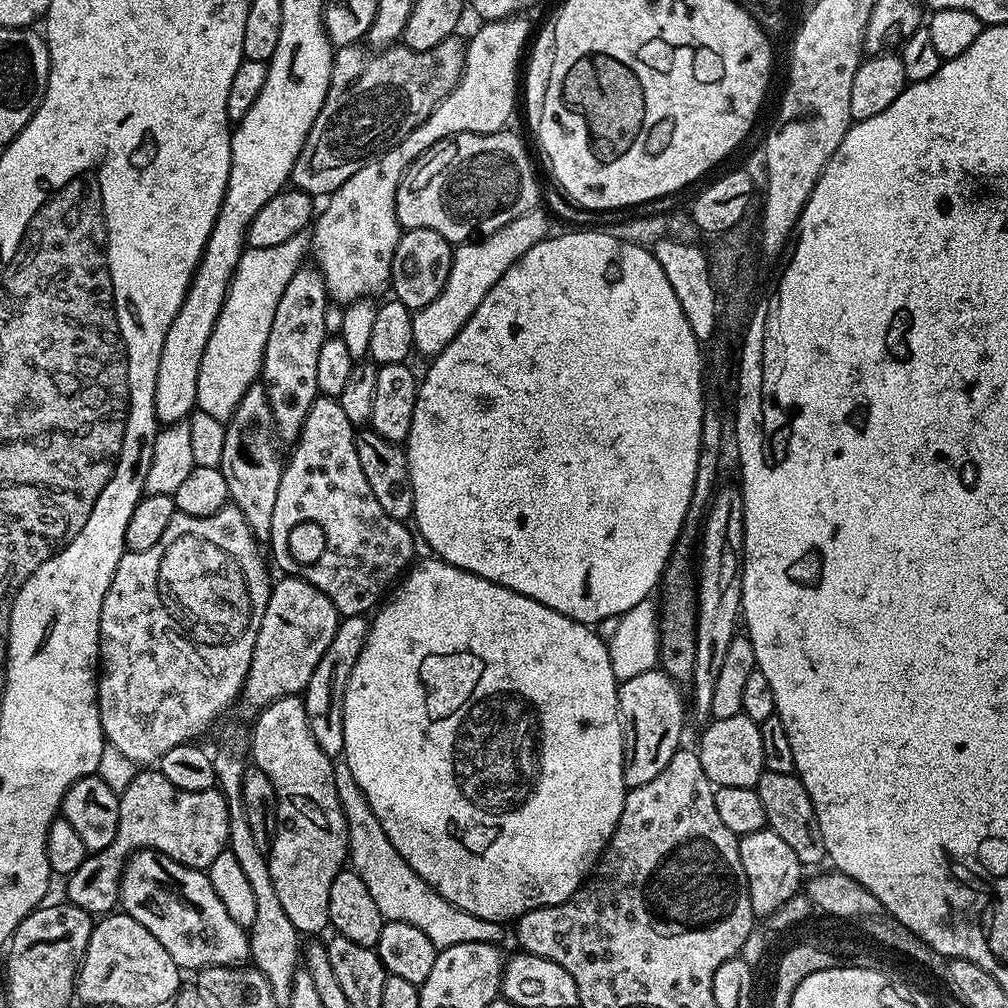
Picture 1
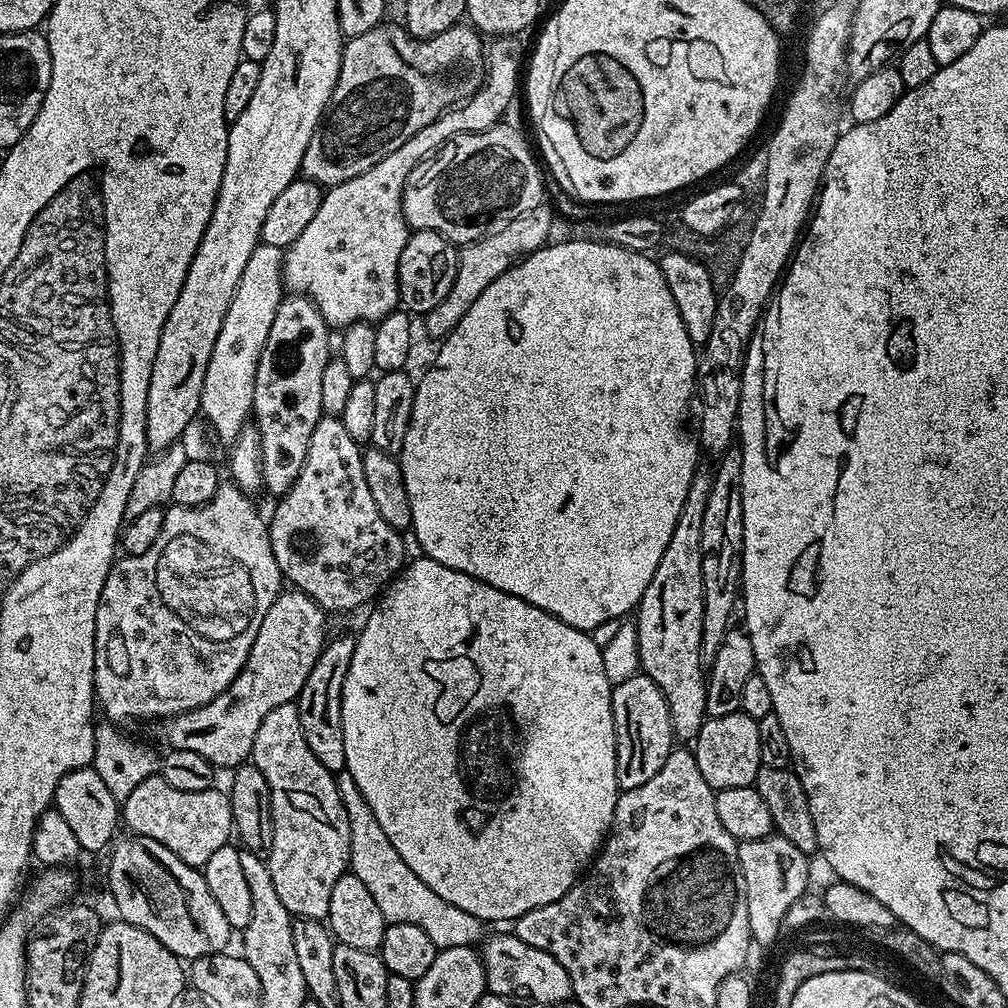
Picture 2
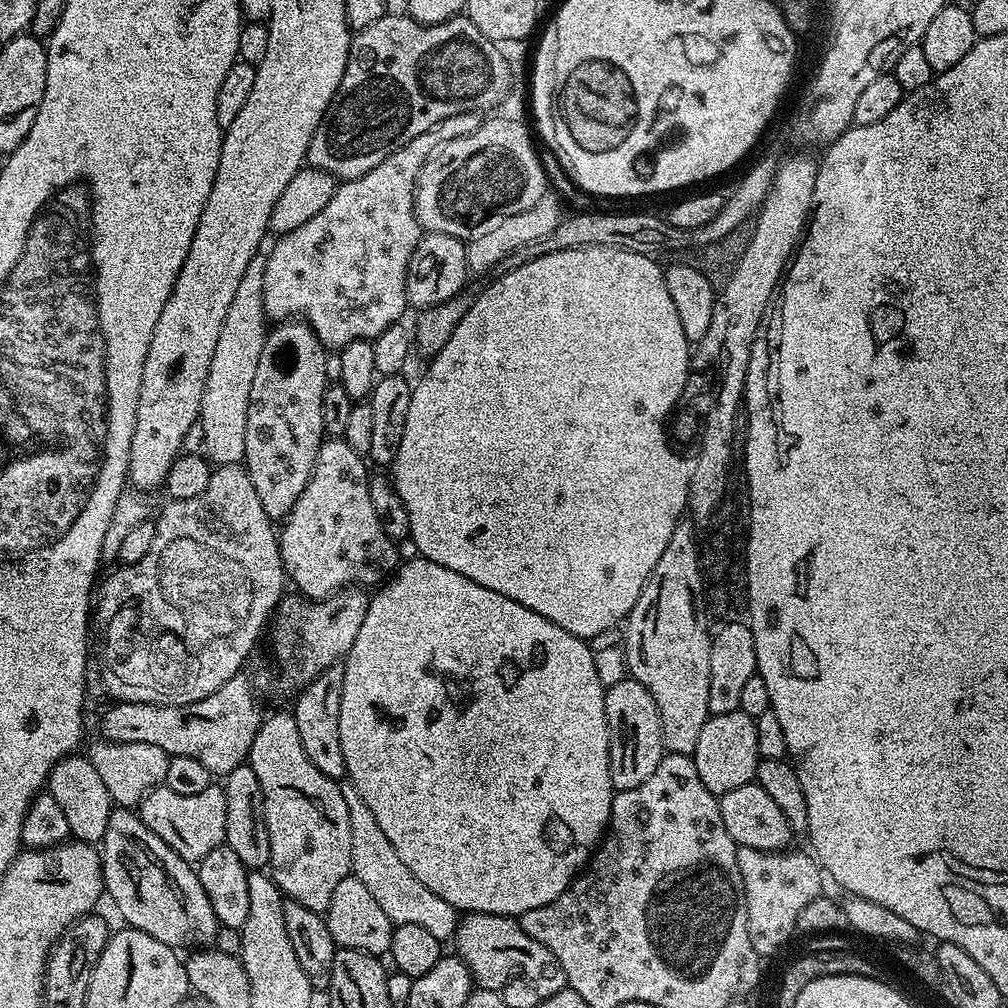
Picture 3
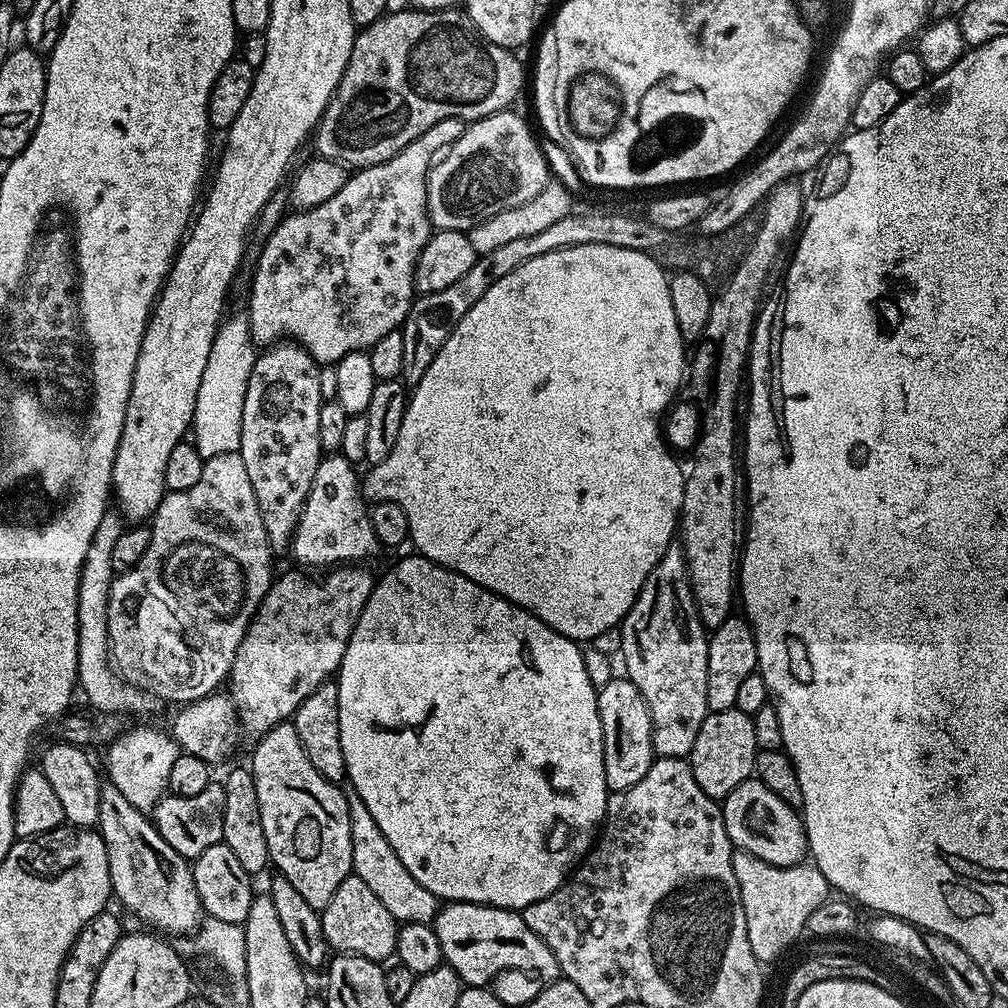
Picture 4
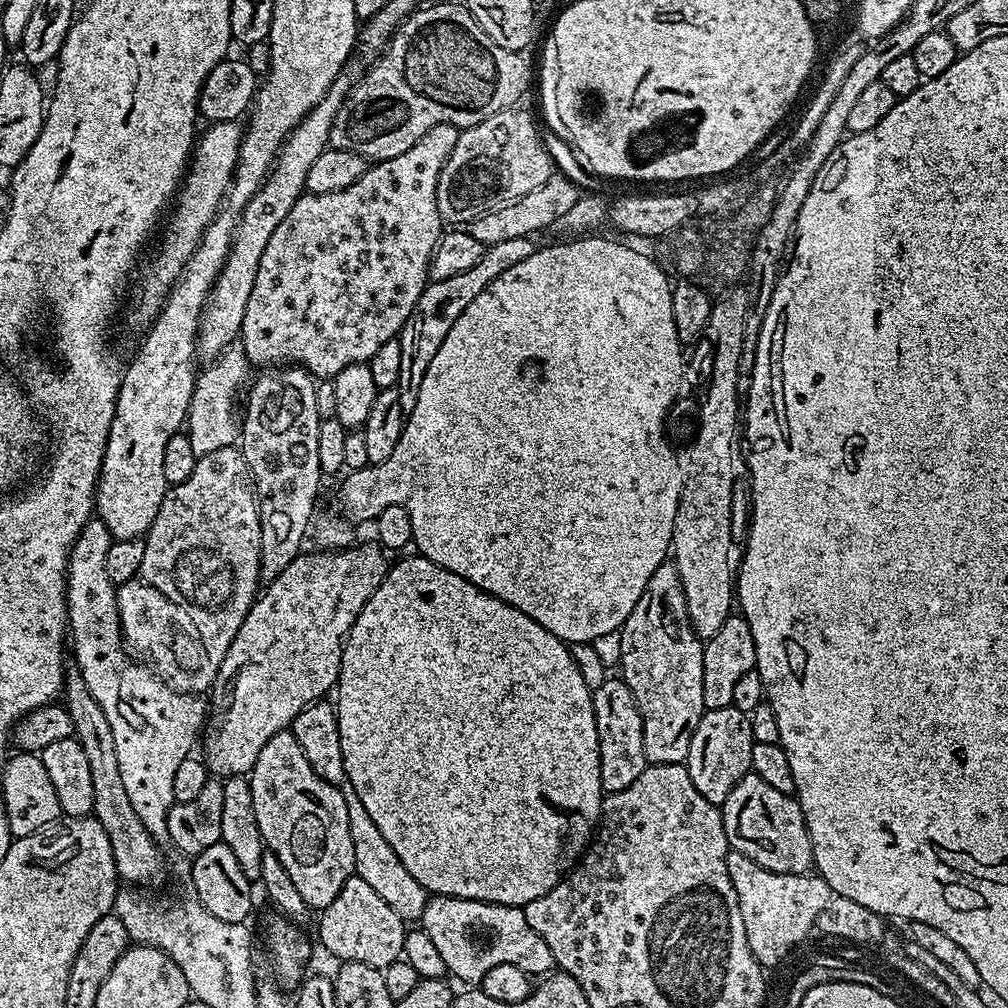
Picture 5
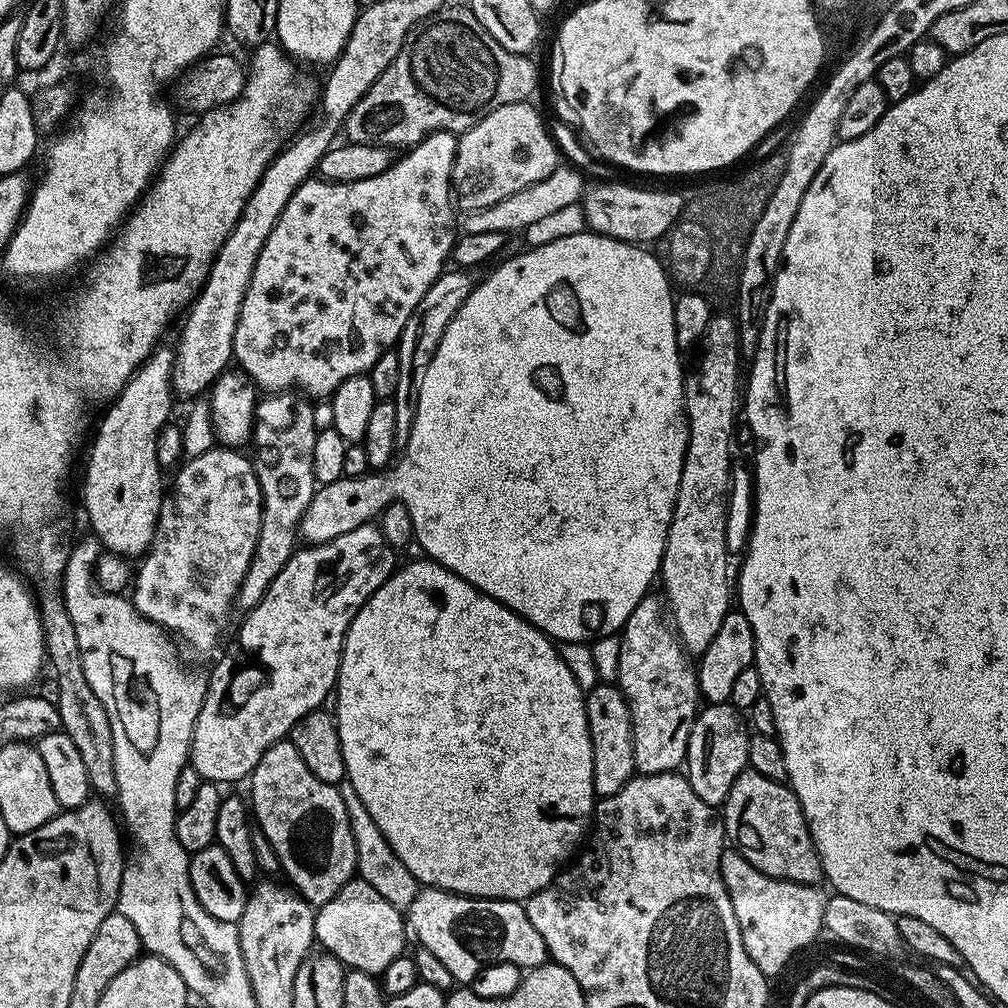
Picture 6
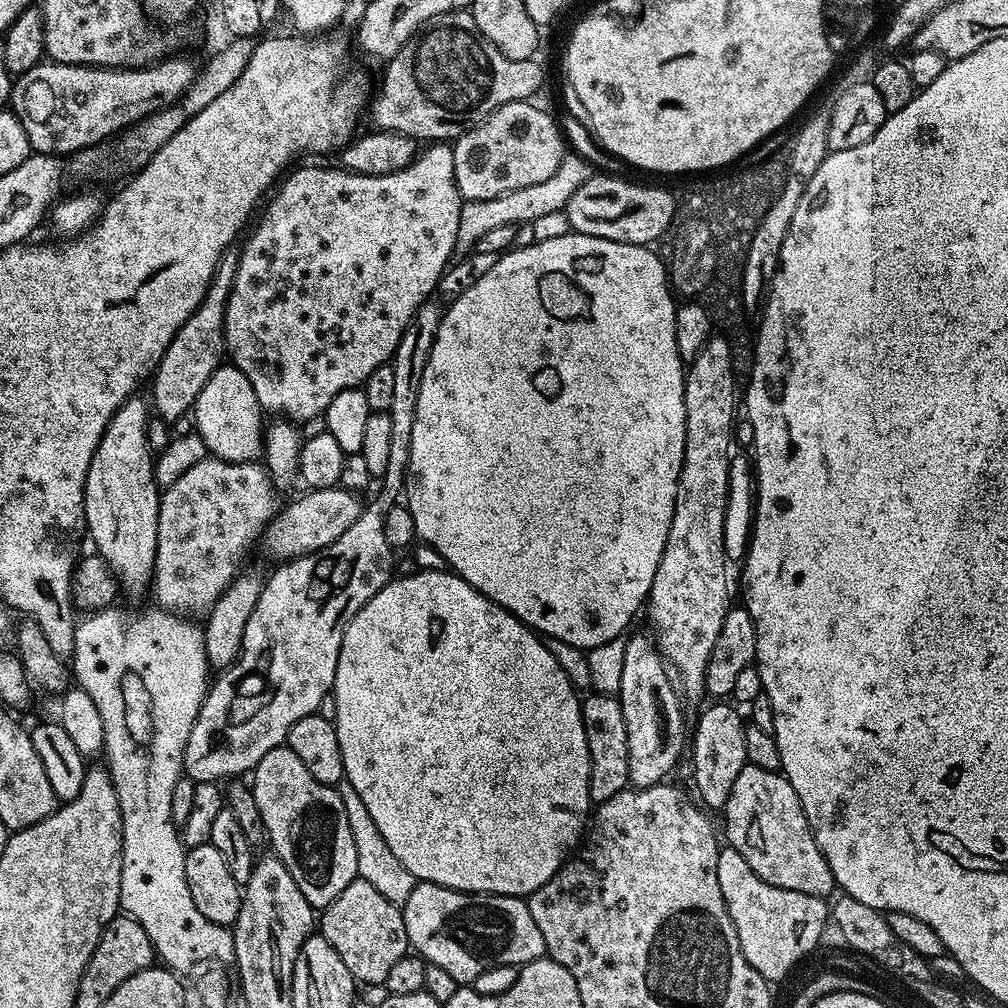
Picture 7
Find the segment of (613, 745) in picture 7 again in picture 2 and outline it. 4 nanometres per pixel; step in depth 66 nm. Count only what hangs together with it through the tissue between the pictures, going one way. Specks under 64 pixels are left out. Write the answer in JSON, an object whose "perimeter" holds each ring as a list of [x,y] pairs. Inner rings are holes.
{"perimeter":[[[643,674],[632,676],[613,687],[612,713],[618,733],[616,737],[616,787],[620,790],[637,788],[642,786],[642,782],[650,782],[650,778],[654,778],[654,774],[662,770],[662,762],[666,762],[666,758],[672,753],[674,744],[672,715],[660,692],[660,687],[650,677]]]}

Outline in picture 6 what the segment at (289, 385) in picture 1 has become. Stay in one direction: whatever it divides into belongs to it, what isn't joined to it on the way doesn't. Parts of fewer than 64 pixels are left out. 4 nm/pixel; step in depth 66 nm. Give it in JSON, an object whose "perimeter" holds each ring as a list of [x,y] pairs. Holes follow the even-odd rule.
{"perimeter":[[[296,390],[273,392],[257,399],[256,421],[252,423],[250,441],[251,447],[256,447],[256,453],[251,453],[250,459],[256,468],[258,486],[262,494],[262,518],[260,519],[260,537],[252,551],[246,578],[242,578],[242,586],[236,595],[235,607],[237,609],[247,610],[258,606],[258,602],[262,602],[266,590],[270,590],[274,578],[278,578],[282,566],[286,566],[286,562],[298,547],[300,520],[306,514],[318,487],[315,478],[312,477],[314,474],[314,438],[318,431],[316,412],[312,409],[312,404],[313,401],[309,397]]]}

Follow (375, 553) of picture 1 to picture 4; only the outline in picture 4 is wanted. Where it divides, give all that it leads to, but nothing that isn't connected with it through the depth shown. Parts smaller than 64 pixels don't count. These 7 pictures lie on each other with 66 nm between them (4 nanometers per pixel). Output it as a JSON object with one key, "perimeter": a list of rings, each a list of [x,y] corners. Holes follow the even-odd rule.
{"perimeter":[[[328,454],[321,459],[290,545],[290,553],[301,564],[297,564],[301,569],[332,570],[337,566],[352,566],[357,562],[364,562],[367,556],[375,554],[376,548],[381,547],[380,539],[374,532],[369,505],[362,495],[362,476],[356,471],[357,465],[352,464],[343,454]]]}

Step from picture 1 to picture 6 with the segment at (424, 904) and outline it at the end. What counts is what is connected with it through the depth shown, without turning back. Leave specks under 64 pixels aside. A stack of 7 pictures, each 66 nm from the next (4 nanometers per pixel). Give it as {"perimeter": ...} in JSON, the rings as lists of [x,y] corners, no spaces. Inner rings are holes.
{"perimeter":[[[347,778],[341,780],[338,787],[342,794],[342,802],[346,806],[350,830],[354,834],[356,872],[359,879],[370,882],[370,886],[374,886],[374,890],[378,890],[378,894],[382,894],[382,898],[386,898],[386,902],[390,902],[390,906],[406,910],[421,890],[420,881],[414,874],[410,874],[410,870],[406,870],[402,858],[398,858],[398,854],[394,854],[390,842],[386,842],[386,834],[382,834],[382,830],[378,830],[378,822],[374,822],[374,818],[370,818],[370,810],[366,810],[362,798],[358,798],[358,790],[354,790],[354,786]]]}

